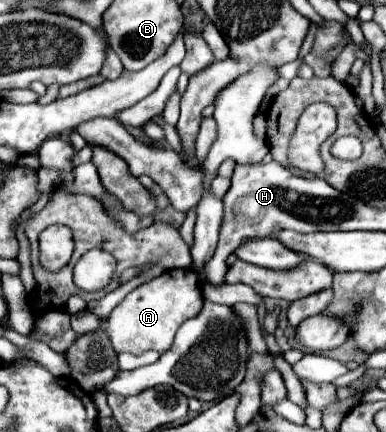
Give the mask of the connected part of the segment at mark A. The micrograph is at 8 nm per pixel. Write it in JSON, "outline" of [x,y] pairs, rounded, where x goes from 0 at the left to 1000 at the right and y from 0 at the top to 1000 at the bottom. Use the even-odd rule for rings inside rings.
{"outline":[[[443,623],[339,674],[272,738],[272,766],[303,817],[370,817],[381,808],[433,813],[459,762],[521,720],[526,683],[516,646],[495,623]]]}

